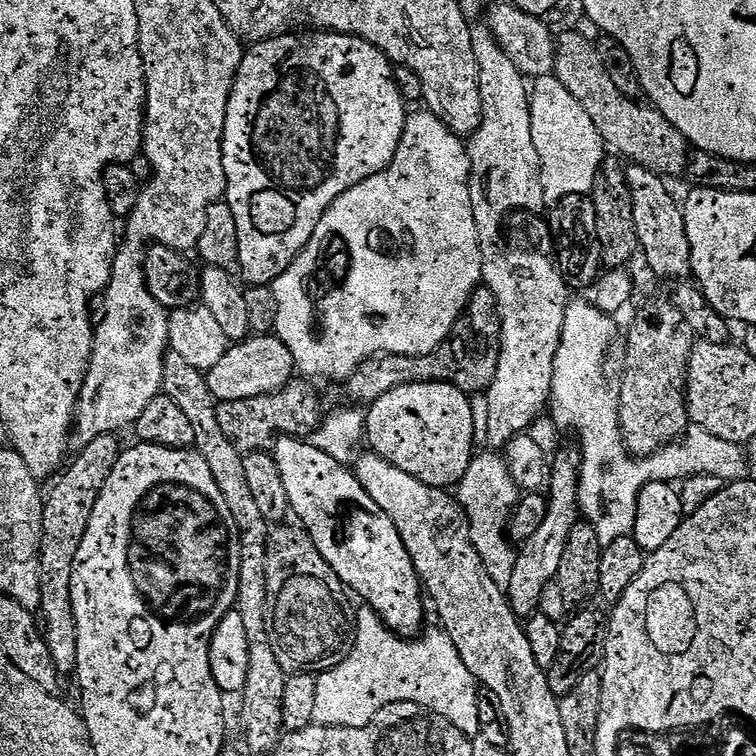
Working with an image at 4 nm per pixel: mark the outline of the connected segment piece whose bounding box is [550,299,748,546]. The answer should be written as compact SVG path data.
M573 299L564 309L562 334L554 354L552 370L552 395L550 413L552 420L564 432L576 432L580 439L578 449L581 456L579 466L579 488L577 498L583 519L594 526L601 546L608 545L623 536L631 536L636 517L636 495L650 482L675 482L692 476L708 475L723 482L735 482L748 476L748 458L745 449L734 442L714 438L706 430L692 426L684 435L666 444L659 451L643 458L633 458L620 433L620 419L616 413L617 397L608 389L608 380L604 377L604 363L608 360L608 351L616 340L616 324L609 313L596 307L595 303Z

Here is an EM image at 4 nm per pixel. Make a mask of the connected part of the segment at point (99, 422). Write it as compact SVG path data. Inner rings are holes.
M117 255L112 261L112 274L103 289L104 317L95 325L92 334L92 361L88 363L88 375L76 402L74 417L74 440L81 447L86 446L100 435L119 433L119 428L131 429L142 414L148 400L162 392L164 357L169 351L169 313L156 300L156 293L150 291L144 280L143 267L132 256Z

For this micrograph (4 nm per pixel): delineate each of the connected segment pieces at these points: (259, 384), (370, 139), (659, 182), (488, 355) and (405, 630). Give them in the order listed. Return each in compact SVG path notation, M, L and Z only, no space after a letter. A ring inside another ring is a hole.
M256 334L229 345L226 354L209 369L206 377L214 395L247 399L281 389L293 377L295 370L293 355L278 336Z
M316 30L313 36L296 36L300 34L281 34L271 40L262 40L251 45L252 48L240 57L240 65L236 67L236 75L228 90L228 105L224 110L224 133L220 135L220 150L222 166L224 167L224 196L232 211L236 227L236 258L238 269L244 275L245 285L271 285L276 277L288 268L296 259L296 255L306 246L306 242L314 234L316 223L320 216L347 188L380 171L392 161L398 146L406 111L404 112L405 97L401 96L400 88L396 85L394 65L384 53L366 42L360 36L350 36L343 32L331 30Z
M632 170L628 172L628 185L632 195L634 210L634 230L639 251L644 252L644 260L652 267L656 276L665 276L670 282L680 282L684 275L692 271L691 248L686 234L681 205L672 197L667 188L665 177L657 172ZM636 171L636 172L634 172Z
M476 288L469 296L466 305L466 318L472 322L472 328L479 336L478 344L474 350L464 348L466 342L458 336L451 342L444 341L430 354L422 356L386 355L371 356L357 365L343 383L347 403L358 406L370 406L390 391L404 384L414 384L418 381L442 381L455 385L456 388L469 396L487 391L496 373L497 360L500 357L500 317L495 309L496 299L490 289Z
M281 435L275 441L274 455L278 474L282 476L282 483L286 486L286 498L291 515L296 515L301 520L299 523L303 531L308 533L318 554L326 558L334 574L338 574L345 589L352 594L357 592L364 599L363 603L380 615L382 622L391 632L405 638L415 637L425 627L423 624L426 596L422 591L420 575L416 573L414 562L394 522L390 522L390 518L380 509L378 502L374 502L374 498L366 494L366 490L358 482L355 471L349 470L343 463L316 449L313 444L294 436Z

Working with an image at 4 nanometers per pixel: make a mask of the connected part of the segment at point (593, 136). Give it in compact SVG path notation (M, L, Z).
M555 74L551 76L537 76L530 88L528 97L530 106L530 130L534 134L534 150L538 150L540 159L540 185L544 191L545 201L552 202L557 199L556 184L572 184L568 186L590 186L594 182L594 174L598 166L606 156L606 145L604 139L598 134L594 122L590 122L590 114L582 110L582 102L558 82Z

